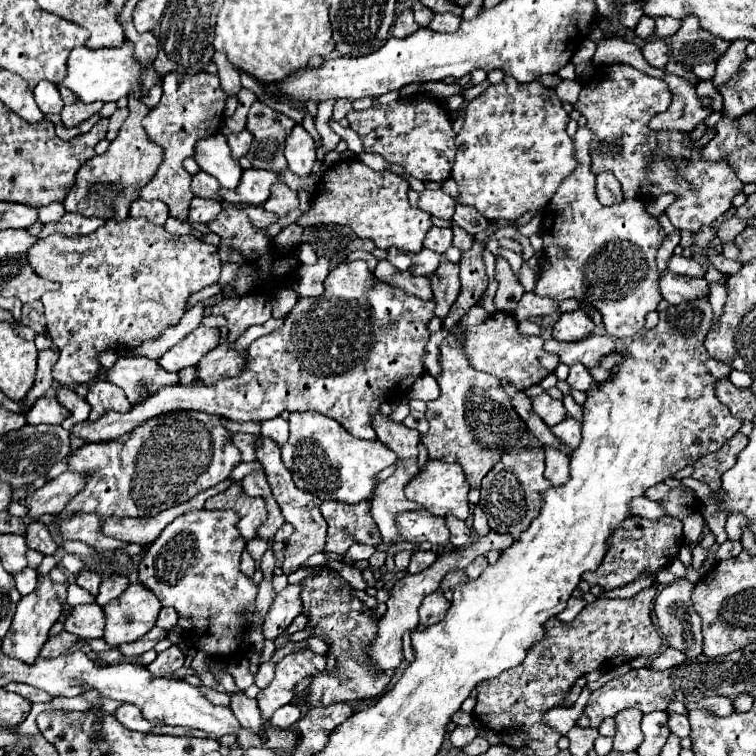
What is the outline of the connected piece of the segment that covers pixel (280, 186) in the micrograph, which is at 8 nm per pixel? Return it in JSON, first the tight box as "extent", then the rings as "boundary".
{"extent":[264,181,298,217],"boundary":[[[282,181],[274,183],[274,187],[270,191],[270,199],[266,199],[266,203],[264,203],[264,209],[266,211],[274,211],[278,217],[282,217],[282,215],[286,215],[288,211],[292,211],[296,207],[298,207],[296,191],[292,191]]]}

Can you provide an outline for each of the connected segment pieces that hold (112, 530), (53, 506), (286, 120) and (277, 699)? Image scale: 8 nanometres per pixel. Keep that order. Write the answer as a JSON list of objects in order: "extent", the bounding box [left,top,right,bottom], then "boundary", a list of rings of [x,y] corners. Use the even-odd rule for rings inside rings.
[{"extent":[102,481,234,545],"boundary":[[[222,481],[216,487],[210,487],[202,493],[198,493],[196,497],[192,497],[190,501],[176,505],[172,509],[166,509],[162,513],[158,513],[156,517],[144,517],[144,519],[120,519],[120,517],[110,517],[110,519],[102,519],[102,533],[106,537],[114,537],[118,541],[124,543],[138,543],[138,545],[148,545],[152,541],[158,539],[158,535],[162,533],[162,529],[178,515],[192,511],[192,509],[202,509],[204,501],[216,493],[222,493],[230,487],[230,483],[234,481]]]},{"extent":[24,471,86,523],"boundary":[[[66,471],[60,477],[46,481],[46,485],[36,489],[36,493],[32,495],[28,505],[30,517],[24,519],[24,523],[36,521],[36,517],[44,513],[60,515],[66,505],[66,499],[70,499],[70,495],[76,495],[84,485],[86,479],[82,479],[82,475],[74,475],[74,471]]]},{"extent":[246,101,294,171],"boundary":[[[260,101],[250,107],[246,129],[254,135],[254,143],[246,157],[254,169],[284,171],[288,167],[284,159],[284,139],[294,125],[294,119]]]},{"extent":[256,649,326,723],"boundary":[[[308,649],[286,655],[276,665],[276,677],[272,679],[272,683],[266,689],[262,689],[256,697],[262,721],[270,723],[270,717],[274,715],[274,711],[294,699],[292,691],[298,681],[318,671],[324,671],[324,669],[326,669],[326,657],[316,655]]]}]

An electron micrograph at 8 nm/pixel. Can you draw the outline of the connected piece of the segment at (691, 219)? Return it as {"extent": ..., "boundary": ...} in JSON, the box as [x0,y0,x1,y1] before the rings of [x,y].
{"extent":[574,63,744,233],"boundary":[[[618,63],[618,65],[596,67],[590,81],[582,85],[582,91],[580,91],[578,101],[574,103],[574,109],[588,119],[586,127],[596,135],[594,147],[590,149],[592,173],[598,175],[602,171],[612,171],[616,179],[622,183],[622,191],[626,199],[654,199],[658,195],[672,193],[676,201],[666,209],[666,217],[678,231],[688,229],[696,233],[732,207],[732,197],[742,191],[744,183],[736,177],[734,169],[730,169],[724,161],[706,161],[702,157],[702,149],[716,135],[714,129],[707,127],[700,139],[692,140],[687,132],[654,131],[648,127],[648,121],[656,113],[662,113],[668,109],[670,99],[672,99],[672,93],[666,83],[658,83],[658,79],[648,77],[646,73],[634,69],[632,65]]]}

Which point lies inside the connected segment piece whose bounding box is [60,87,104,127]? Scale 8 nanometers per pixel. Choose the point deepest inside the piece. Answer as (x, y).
(74, 112)

